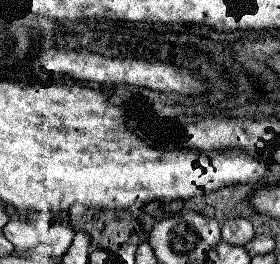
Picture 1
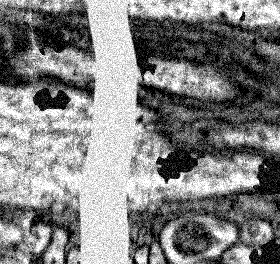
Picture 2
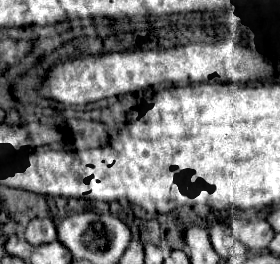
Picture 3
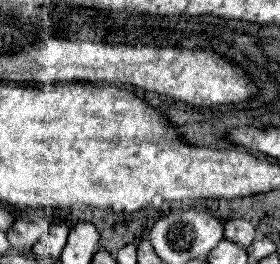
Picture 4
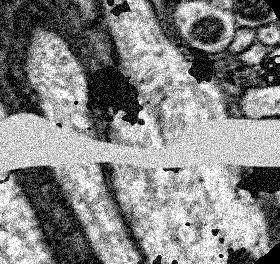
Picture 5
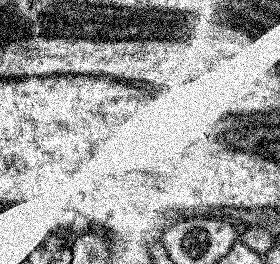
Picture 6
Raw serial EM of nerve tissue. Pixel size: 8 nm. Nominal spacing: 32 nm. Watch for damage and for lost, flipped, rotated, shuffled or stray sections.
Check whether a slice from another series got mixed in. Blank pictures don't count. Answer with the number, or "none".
none

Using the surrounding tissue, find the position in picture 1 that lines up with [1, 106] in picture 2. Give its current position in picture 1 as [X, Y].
[14, 107]

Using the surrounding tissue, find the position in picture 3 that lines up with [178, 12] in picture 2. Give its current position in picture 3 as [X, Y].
[119, 11]

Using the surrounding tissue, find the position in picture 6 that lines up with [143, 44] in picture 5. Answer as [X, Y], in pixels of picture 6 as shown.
[214, 181]

